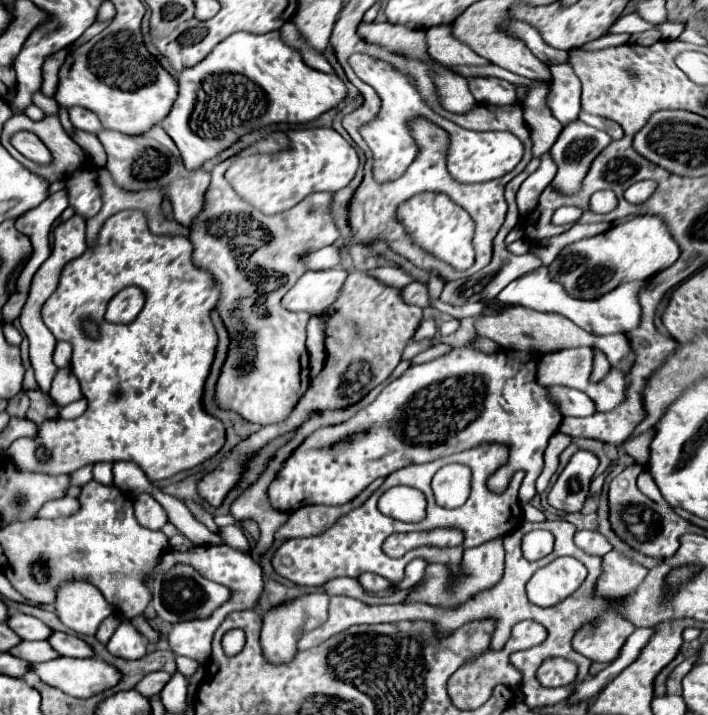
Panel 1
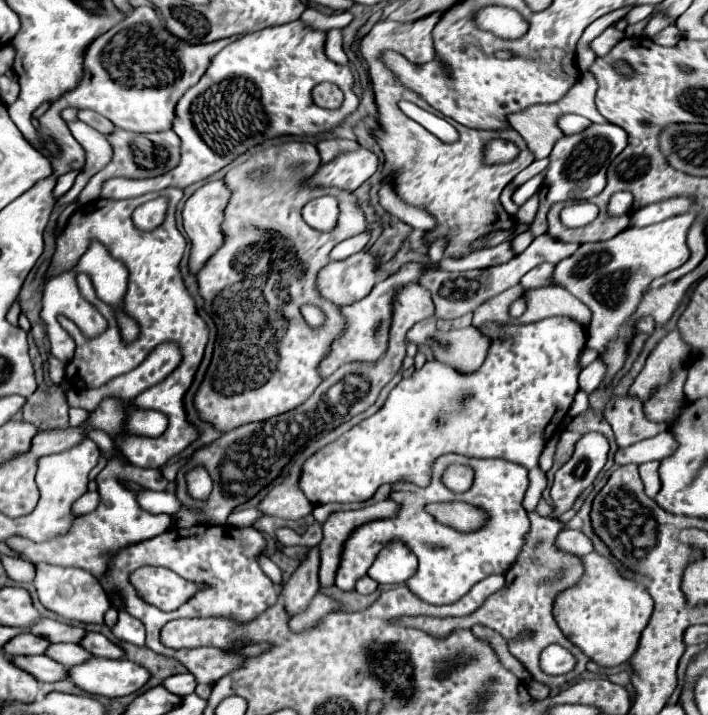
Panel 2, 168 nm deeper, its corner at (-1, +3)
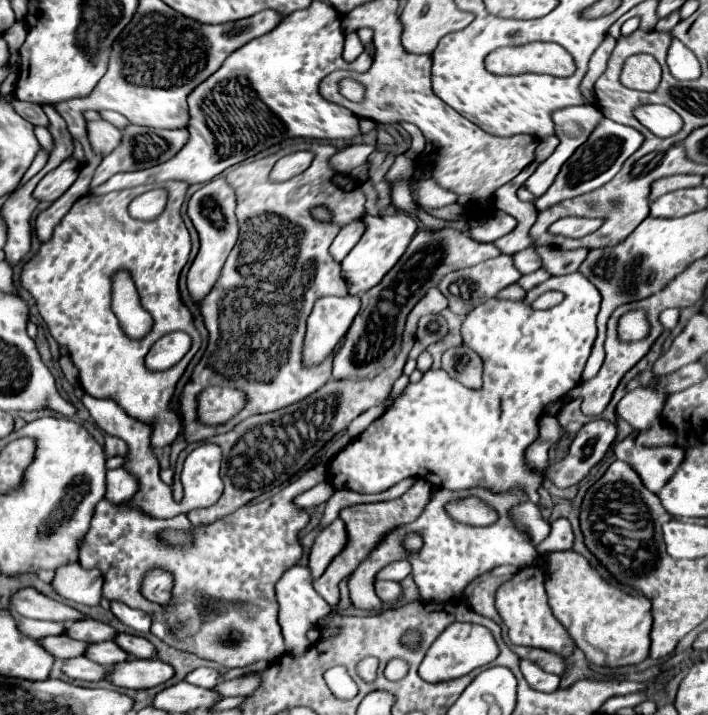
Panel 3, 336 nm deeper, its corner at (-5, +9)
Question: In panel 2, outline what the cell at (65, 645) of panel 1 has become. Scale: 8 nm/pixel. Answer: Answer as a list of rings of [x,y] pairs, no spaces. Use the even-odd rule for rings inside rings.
[[[88,632],[86,638],[80,642],[80,646],[86,646],[86,650],[92,650],[94,656],[102,656],[102,658],[124,658],[124,650],[110,642],[104,634],[96,634],[96,632]]]

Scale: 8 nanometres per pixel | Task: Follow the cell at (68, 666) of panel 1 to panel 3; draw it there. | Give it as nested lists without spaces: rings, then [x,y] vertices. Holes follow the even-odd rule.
[[[130,658],[122,664],[110,666],[106,680],[116,686],[122,686],[122,688],[140,690],[140,688],[152,688],[158,684],[164,684],[168,678],[172,678],[172,674],[174,674],[172,666],[168,666],[162,660]]]

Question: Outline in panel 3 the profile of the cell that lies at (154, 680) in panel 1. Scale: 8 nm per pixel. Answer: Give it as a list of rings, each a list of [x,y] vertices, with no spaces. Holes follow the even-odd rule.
[[[196,668],[190,674],[186,674],[184,682],[198,684],[202,688],[214,688],[218,684],[218,678],[220,678],[220,674],[214,668]]]

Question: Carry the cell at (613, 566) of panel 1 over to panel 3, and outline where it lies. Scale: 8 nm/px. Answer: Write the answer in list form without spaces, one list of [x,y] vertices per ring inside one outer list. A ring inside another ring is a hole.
[[[574,550],[546,556],[544,570],[552,614],[564,624],[590,664],[618,668],[638,664],[648,656],[652,628],[652,606],[648,598],[624,592]]]

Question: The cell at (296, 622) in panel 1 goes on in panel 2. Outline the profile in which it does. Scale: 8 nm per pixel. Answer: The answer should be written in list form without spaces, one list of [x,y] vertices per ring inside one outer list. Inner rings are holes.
[[[314,546],[306,560],[300,562],[296,572],[282,588],[282,602],[286,610],[290,610],[290,614],[300,614],[302,610],[306,610],[308,602],[320,590],[318,568],[320,568],[320,548]]]

